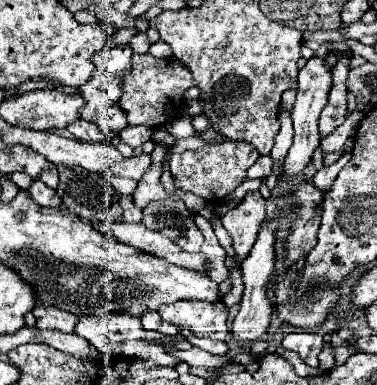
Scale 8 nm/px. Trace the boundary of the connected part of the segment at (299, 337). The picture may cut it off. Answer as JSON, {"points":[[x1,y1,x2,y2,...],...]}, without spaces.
{"points":[[293,332,283,338,283,348,297,352,303,358,303,362,307,362,313,368,319,366,317,356,323,350,323,346,325,346,325,340,317,332]]}

